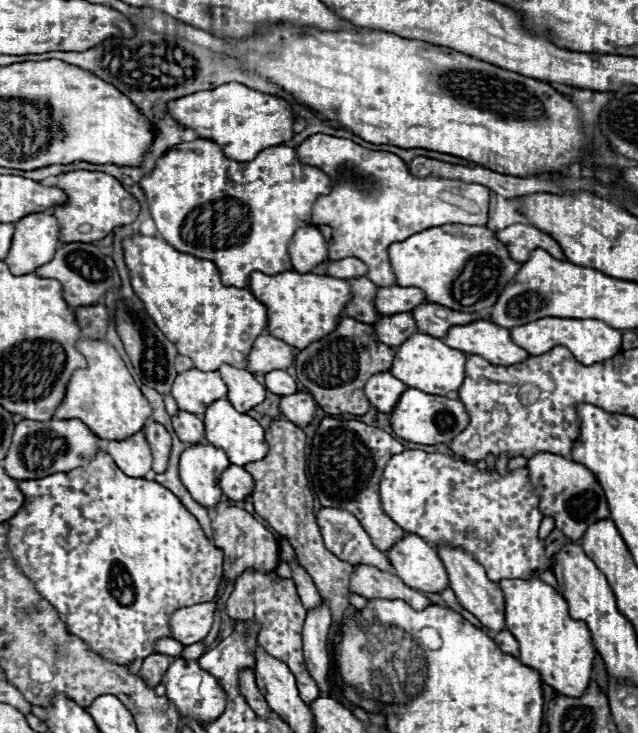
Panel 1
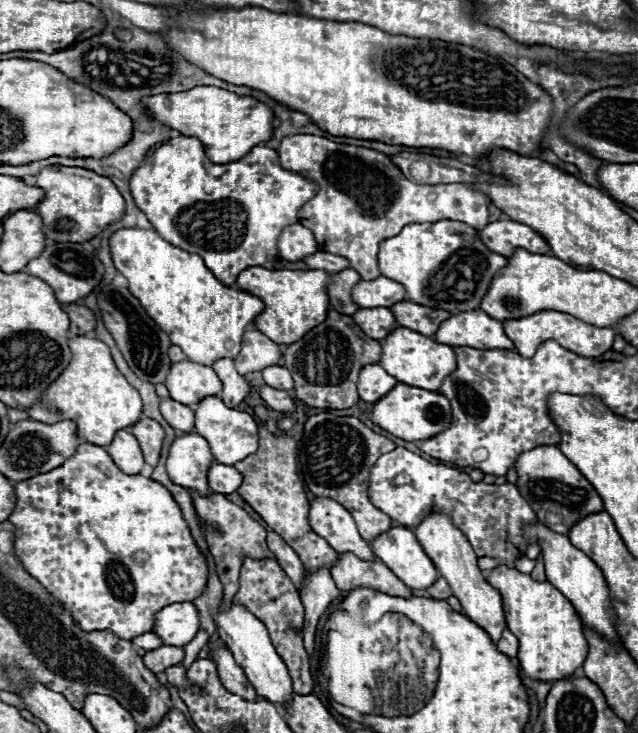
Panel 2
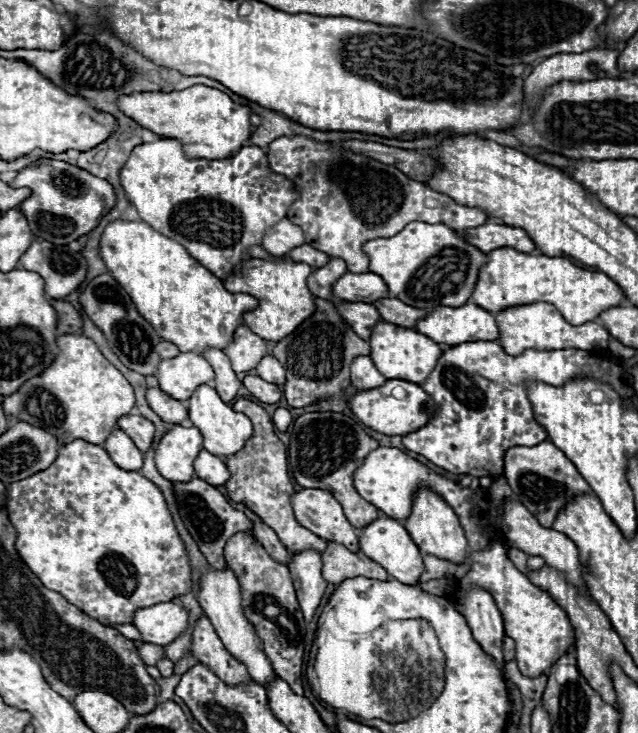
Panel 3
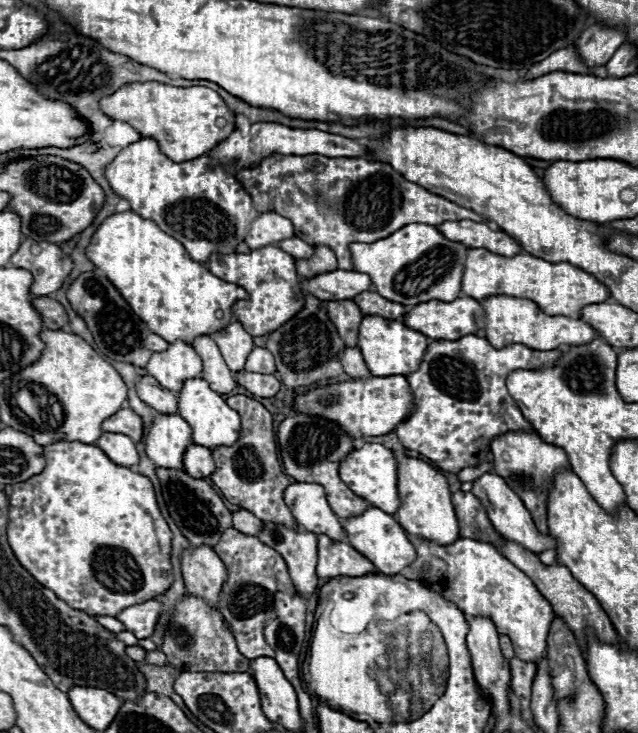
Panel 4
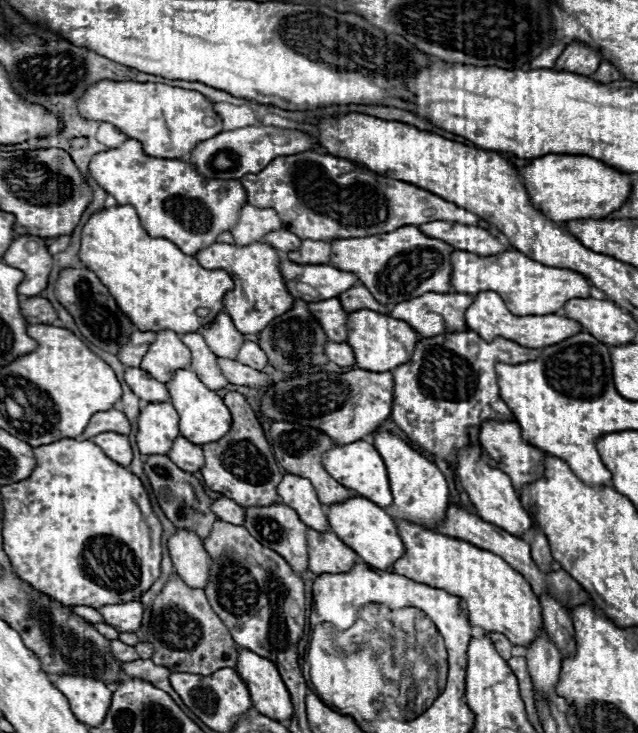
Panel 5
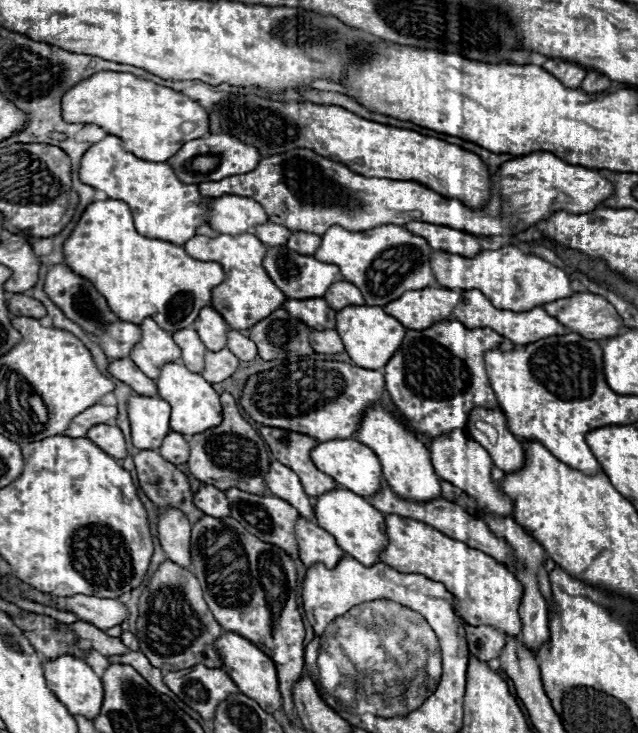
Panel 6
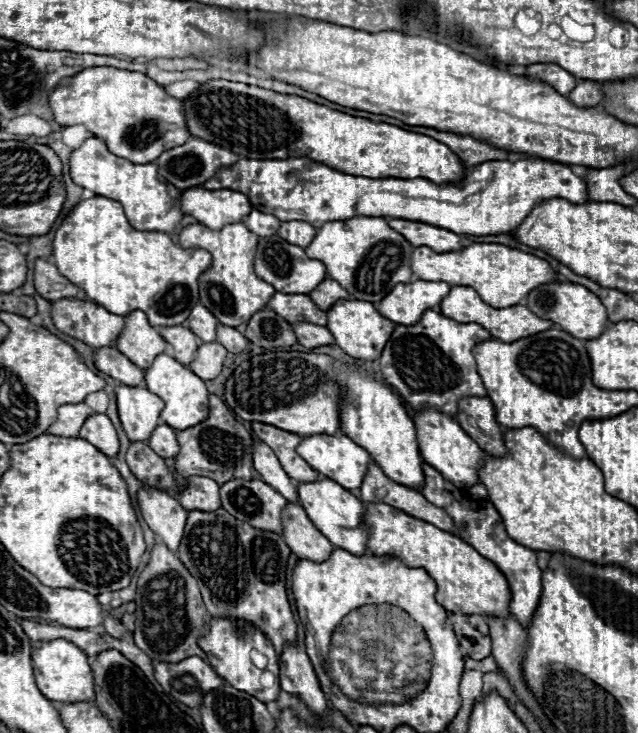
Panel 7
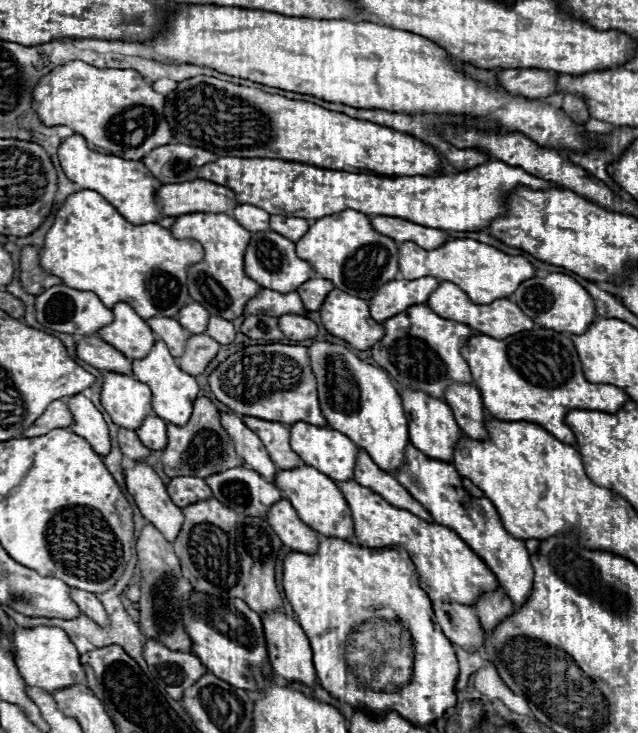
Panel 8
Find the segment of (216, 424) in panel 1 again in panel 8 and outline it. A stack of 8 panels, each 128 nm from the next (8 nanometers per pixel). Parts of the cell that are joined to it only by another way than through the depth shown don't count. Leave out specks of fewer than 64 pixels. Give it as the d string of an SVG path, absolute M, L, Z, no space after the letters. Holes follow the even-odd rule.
M156 340L152 350L138 360L132 360L132 374L136 380L150 386L152 392L152 410L156 416L160 416L166 422L172 422L176 426L184 426L192 414L192 402L198 394L198 384L194 376L180 370L174 362L174 356L170 356L166 344L162 340Z

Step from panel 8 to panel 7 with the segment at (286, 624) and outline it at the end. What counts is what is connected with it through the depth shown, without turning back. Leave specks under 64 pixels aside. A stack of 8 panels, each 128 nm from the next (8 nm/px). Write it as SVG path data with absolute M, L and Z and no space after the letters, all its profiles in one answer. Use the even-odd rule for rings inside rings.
M300 642L284 644L284 650L280 654L280 686L282 690L288 690L292 694L300 694L300 698L306 702L306 706L318 714L326 714L326 698L320 690L316 672L312 668L312 662L306 654L306 648Z

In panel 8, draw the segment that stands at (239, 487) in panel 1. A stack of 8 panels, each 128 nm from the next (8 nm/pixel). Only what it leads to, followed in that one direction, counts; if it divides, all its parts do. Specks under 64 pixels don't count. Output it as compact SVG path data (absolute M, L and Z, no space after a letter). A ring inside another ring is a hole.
M146 416L136 430L140 442L150 450L162 450L166 446L166 422L158 416Z

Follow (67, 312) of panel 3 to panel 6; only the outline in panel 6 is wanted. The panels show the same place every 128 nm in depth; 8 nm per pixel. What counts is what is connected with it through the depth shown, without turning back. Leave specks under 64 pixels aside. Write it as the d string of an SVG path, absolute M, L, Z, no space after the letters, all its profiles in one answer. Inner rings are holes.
M12 294L8 300L8 312L12 316L28 316L28 318L42 318L46 316L46 308L36 300L26 294Z

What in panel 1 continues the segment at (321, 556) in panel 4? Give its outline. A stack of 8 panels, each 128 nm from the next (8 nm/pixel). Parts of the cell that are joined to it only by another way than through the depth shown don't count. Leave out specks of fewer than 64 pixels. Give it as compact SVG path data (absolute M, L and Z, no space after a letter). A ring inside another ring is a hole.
M358 564L352 568L350 574L350 590L364 598L384 598L384 600L404 600L412 608L422 610L432 602L422 596L422 592L408 588L398 576L390 572L382 572L378 568Z

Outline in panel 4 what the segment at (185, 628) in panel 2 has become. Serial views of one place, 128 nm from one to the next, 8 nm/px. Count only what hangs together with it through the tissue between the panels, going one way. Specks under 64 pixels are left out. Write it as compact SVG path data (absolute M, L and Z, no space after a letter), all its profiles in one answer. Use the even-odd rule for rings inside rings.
M146 600L142 604L134 604L118 612L118 620L132 632L136 638L148 638L154 630L154 624L162 612L162 604L158 600Z

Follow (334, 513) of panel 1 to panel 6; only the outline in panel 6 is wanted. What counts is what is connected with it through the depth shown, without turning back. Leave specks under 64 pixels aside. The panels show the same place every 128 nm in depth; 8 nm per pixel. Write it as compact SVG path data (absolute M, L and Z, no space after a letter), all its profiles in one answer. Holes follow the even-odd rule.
M272 460L264 480L266 480L268 490L274 496L278 496L278 498L286 500L288 504L292 504L300 512L300 516L304 516L308 520L314 520L314 510L312 510L310 498L302 490L302 484L300 484L298 476L290 468L280 464L278 460Z

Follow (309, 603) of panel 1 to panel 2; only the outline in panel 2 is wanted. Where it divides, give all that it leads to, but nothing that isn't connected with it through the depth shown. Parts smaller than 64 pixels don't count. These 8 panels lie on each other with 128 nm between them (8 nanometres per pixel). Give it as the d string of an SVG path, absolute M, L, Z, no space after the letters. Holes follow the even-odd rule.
M268 530L268 534L266 534L266 544L268 544L270 552L276 556L276 562L282 566L282 570L292 578L292 582L296 586L300 586L302 584L304 566L302 566L298 554L272 530Z

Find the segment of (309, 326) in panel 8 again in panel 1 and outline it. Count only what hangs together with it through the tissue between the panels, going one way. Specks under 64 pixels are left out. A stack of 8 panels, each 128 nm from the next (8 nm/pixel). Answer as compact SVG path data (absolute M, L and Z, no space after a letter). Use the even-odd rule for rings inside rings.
M378 372L366 382L364 394L366 394L366 398L370 400L370 404L374 408L378 408L380 412L388 412L388 410L392 410L392 406L396 406L400 394L406 388L408 386L404 386L390 372Z

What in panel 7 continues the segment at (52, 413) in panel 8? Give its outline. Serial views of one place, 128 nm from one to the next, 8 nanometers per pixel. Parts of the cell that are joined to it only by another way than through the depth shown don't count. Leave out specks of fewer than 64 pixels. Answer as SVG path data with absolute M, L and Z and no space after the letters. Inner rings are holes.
M84 402L80 404L64 404L58 408L56 420L48 426L46 434L60 434L60 436L78 436L80 426L84 424L84 418L92 414L94 410L86 406Z

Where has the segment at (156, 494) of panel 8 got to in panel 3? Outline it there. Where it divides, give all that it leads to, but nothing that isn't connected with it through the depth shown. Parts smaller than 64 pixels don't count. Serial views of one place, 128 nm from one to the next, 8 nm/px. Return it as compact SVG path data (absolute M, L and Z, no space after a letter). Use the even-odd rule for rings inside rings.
M208 568L200 580L200 590L196 592L196 598L204 610L204 614L210 618L210 622L214 624L220 640L224 642L224 646L228 648L228 652L234 658L240 658L240 662L244 662L248 666L248 672L252 676L252 680L260 682L260 684L268 684L272 678L276 678L274 668L270 664L270 660L266 658L266 654L260 648L260 640L254 634L252 624L244 618L242 614L242 606L240 606L240 584L236 580L236 576L230 570L212 570Z

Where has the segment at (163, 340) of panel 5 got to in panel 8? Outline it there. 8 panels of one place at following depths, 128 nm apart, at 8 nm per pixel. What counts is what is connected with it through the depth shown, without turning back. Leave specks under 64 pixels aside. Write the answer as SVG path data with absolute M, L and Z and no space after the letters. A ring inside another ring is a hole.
M118 302L112 308L112 314L114 320L102 326L98 330L98 336L116 350L120 350L130 360L144 358L144 354L148 354L148 350L156 340L146 320L140 318L126 302Z

